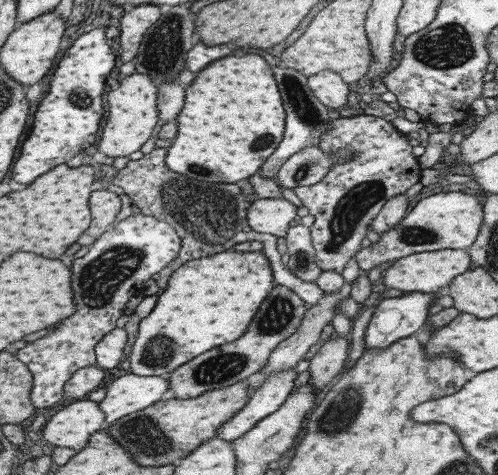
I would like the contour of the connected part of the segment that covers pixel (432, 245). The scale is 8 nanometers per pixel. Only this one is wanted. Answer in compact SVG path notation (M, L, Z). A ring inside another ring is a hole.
M441 192L433 194L420 200L410 214L404 216L404 219L396 225L394 229L390 229L388 233L384 233L378 243L372 243L370 247L361 248L356 255L356 262L360 265L360 269L368 272L378 266L383 268L392 264L396 260L401 260L418 252L436 252L435 250L444 249L467 249L477 238L482 227L482 204L478 202L476 195L464 194L464 192Z

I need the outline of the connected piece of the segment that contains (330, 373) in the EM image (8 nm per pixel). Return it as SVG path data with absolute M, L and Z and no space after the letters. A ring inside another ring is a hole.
M349 338L328 339L320 345L310 357L308 383L313 384L313 389L320 392L338 372L342 372L348 355L348 347L351 346Z

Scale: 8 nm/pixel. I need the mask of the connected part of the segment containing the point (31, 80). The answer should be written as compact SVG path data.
M55 11L32 22L20 24L1 51L3 67L12 78L26 86L34 86L34 84L42 82L50 74L50 70L54 68L54 64L62 52L62 42L66 38L66 30L68 30L66 21L61 14L57 14Z

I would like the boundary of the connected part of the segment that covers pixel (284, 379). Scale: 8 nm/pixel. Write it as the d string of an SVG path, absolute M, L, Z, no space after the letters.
M295 369L282 371L278 374L274 373L269 378L269 381L261 386L259 391L253 393L251 402L244 407L244 410L239 412L231 422L227 422L224 426L221 426L219 436L217 437L232 442L237 438L242 438L242 436L249 433L261 420L264 420L268 415L274 414L279 408L282 408L282 405L290 398L290 395L293 394L294 389L300 382L301 375Z

